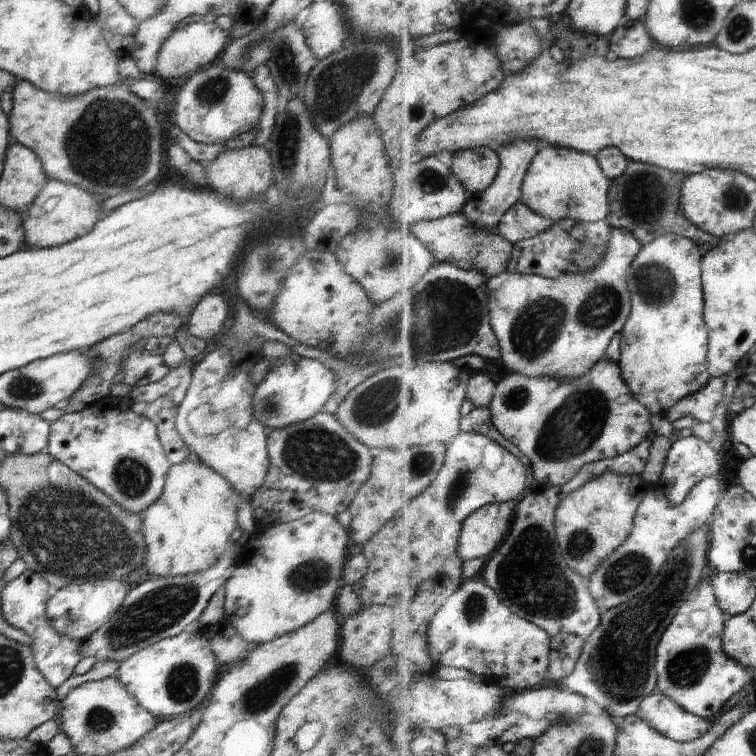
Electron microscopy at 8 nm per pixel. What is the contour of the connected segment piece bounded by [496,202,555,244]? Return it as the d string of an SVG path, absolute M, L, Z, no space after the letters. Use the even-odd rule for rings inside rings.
M520 202L505 214L496 231L505 236L506 240L516 244L549 231L554 223L550 217L545 217L530 208L530 205Z

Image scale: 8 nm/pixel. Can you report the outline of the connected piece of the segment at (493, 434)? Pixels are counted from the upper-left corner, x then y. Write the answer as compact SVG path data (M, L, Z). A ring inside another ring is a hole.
M479 408L475 413L466 415L466 418L462 417L462 426L464 426L464 430L466 430L466 432L480 433L497 440L500 444L502 444L502 446L504 446L504 448L507 448L518 458L521 458L525 465L532 467L532 460L530 456L524 454L517 444L508 440L508 438L500 432L500 429L493 421L490 408Z

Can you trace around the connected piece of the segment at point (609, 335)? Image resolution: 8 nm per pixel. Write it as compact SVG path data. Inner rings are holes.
M613 227L613 238L610 239L606 258L590 273L572 273L570 276L562 276L562 280L554 280L508 270L504 274L491 277L491 321L501 340L503 362L508 364L508 368L529 377L554 376L564 380L576 380L588 375L608 354L613 338L623 332L632 314L633 292L629 287L629 268L643 247L631 230Z

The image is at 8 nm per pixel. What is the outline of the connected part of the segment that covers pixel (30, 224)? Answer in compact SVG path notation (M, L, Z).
M49 178L22 216L26 247L57 247L87 235L103 215L101 203L79 186Z

